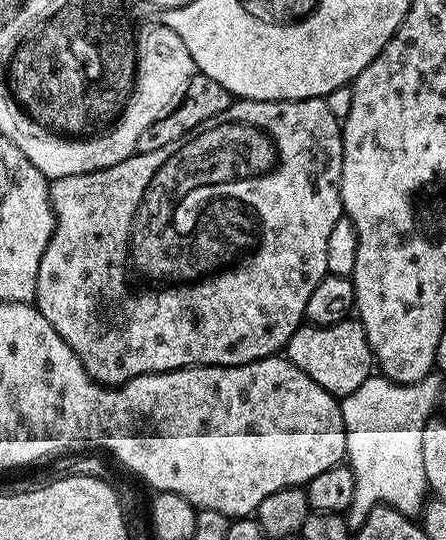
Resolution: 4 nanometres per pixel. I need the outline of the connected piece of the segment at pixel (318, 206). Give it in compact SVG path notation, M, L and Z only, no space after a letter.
M311 97L311 98L310 98L310 99L298 99L298 100L297 100L297 101L246 101L246 100L243 100L243 99L236 99L236 100L233 100L233 102L232 102L232 105L231 105L231 106L230 106L230 107L226 107L226 111L222 111L222 112L221 112L221 113L219 113L219 114L218 114L218 115L214 115L214 119L206 119L206 123L198 123L198 127L194 127L194 131L186 131L186 135L182 135L182 136L181 136L181 137L179 137L179 138L178 138L178 139L174 139L174 143L166 143L166 147L158 147L158 151L150 151L150 152L149 152L149 153L137 153L137 152L135 152L135 153L133 153L133 154L132 154L132 156L131 156L131 157L128 157L128 158L127 158L127 159L126 159L126 160L124 160L124 161L123 161L123 162L122 162L122 163L114 163L114 167L106 167L106 168L105 168L105 169L99 169L99 170L98 170L98 171L94 171L94 172L93 172L93 173L83 173L83 174L82 174L82 175L66 175L66 176L65 176L65 177L57 177L57 178L55 178L55 180L53 180L53 181L52 181L52 182L51 182L51 184L49 184L49 187L48 187L48 201L49 201L49 203L51 203L51 205L52 205L52 214L53 214L53 215L55 215L55 216L56 216L56 226L55 226L55 227L54 227L54 231L53 231L53 232L52 232L52 238L51 238L51 239L50 239L50 243L49 243L49 244L48 244L48 246L47 246L47 247L46 247L46 251L45 251L45 252L44 252L44 254L43 254L43 255L42 255L42 263L38 263L38 283L37 283L37 284L36 284L36 300L35 300L35 302L34 302L34 304L35 304L35 307L36 307L36 309L37 309L37 310L38 310L38 312L40 312L40 314L41 314L41 315L43 315L43 316L44 316L44 318L45 318L45 319L46 319L46 323L50 323L50 327L54 327L54 331L58 331L58 335L62 335L62 339L63 339L63 340L64 340L64 342L65 342L65 343L66 343L66 344L67 344L67 345L69 345L69 346L70 346L70 347L71 347L71 349L73 349L73 350L74 350L74 351L75 351L75 352L76 352L76 354L77 354L77 355L78 355L78 359L79 359L79 360L80 360L80 362L81 362L81 363L82 363L82 367L86 367L86 371L87 371L87 372L88 372L88 374L89 374L89 375L91 375L91 376L92 376L92 379L93 379L93 380L94 380L94 381L97 381L97 382L98 382L98 384L100 384L100 385L106 385L106 386L109 386L109 387L119 387L119 386L122 386L122 385L124 385L124 384L126 384L126 382L127 382L127 381L129 381L129 380L130 380L130 379L134 379L134 378L135 378L135 377L137 377L137 376L138 376L138 375L146 375L146 374L147 374L147 373L169 373L169 372L170 372L170 371L174 371L174 370L175 370L175 369L190 369L190 368L192 368L192 366L193 366L193 365L245 365L245 364L246 364L246 363L250 363L250 362L251 362L251 361L257 361L257 360L258 360L258 359L262 359L262 358L263 358L263 357L275 357L275 356L277 356L277 354L279 354L279 353L280 353L280 352L281 352L281 350L283 350L283 349L284 349L284 348L285 348L285 346L287 346L287 344L288 344L288 340L289 340L289 339L290 339L290 335L294 335L294 331L295 331L295 330L296 330L296 328L298 328L298 326L300 326L300 325L301 325L301 323L302 323L302 322L303 322L303 321L304 321L304 312L305 312L305 311L306 311L306 303L310 303L310 295L311 295L311 294L312 294L312 293L313 293L313 292L314 292L314 287L318 287L318 283L322 283L322 279L323 279L323 278L324 278L324 277L326 277L326 276L329 276L329 273L330 273L330 269L328 269L328 248L330 248L330 247L331 247L331 245L332 245L332 232L334 232L334 231L335 231L335 229L336 229L336 224L338 224L338 223L339 223L339 221L340 221L340 217L341 217L341 221L342 221L342 214L343 214L343 213L344 213L344 204L343 204L343 203L342 203L342 191L341 191L341 190L340 190L340 184L341 184L341 183L342 183L342 171L343 171L343 170L344 170L344 135L343 135L343 132L342 132L342 121L341 121L341 118L338 118L338 117L336 117L336 116L335 116L335 115L334 115L334 111L330 111L330 107L329 107L329 106L328 106L328 103L327 103L327 100L325 100L325 98L323 98L323 97Z

